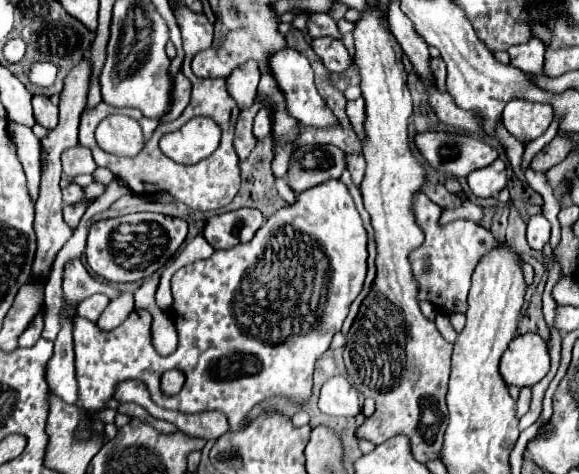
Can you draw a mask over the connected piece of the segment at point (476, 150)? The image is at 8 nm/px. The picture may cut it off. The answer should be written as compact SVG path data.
M423 132L423 134L415 134L413 142L419 154L429 162L429 166L449 178L465 178L469 172L489 166L497 158L497 150L475 136L459 136L449 132Z

